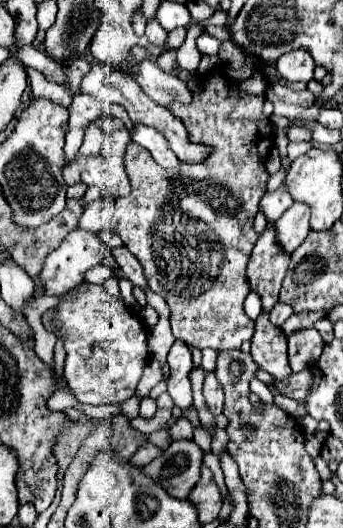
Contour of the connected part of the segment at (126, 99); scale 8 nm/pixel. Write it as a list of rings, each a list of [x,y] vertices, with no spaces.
[[[95,63],[95,65],[91,67],[91,71],[83,77],[83,81],[81,81],[81,91],[93,95],[95,99],[123,105],[123,107],[127,109],[131,121],[141,123],[141,125],[149,125],[149,127],[157,129],[159,133],[163,133],[165,139],[169,141],[171,151],[173,151],[181,161],[201,161],[203,157],[207,157],[207,151],[209,151],[209,149],[207,149],[205,145],[195,145],[195,143],[191,143],[191,141],[187,139],[187,131],[185,131],[183,123],[181,123],[177,117],[173,117],[173,115],[169,113],[169,109],[165,109],[165,107],[161,107],[161,105],[155,105],[155,101],[151,101],[151,99],[139,89],[137,81],[135,81],[131,75],[127,75],[123,67],[117,67],[117,69],[115,69],[113,65]]]

